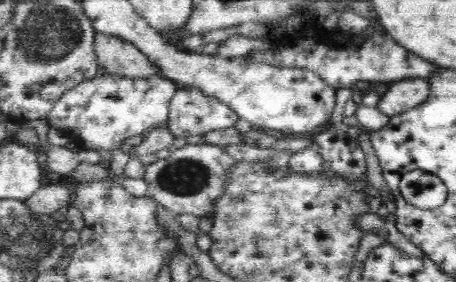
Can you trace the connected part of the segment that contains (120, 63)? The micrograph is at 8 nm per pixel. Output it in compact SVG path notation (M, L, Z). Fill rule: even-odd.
M96 32L94 50L99 65L110 74L132 79L148 79L158 75L159 67L152 60L132 43L117 36Z

